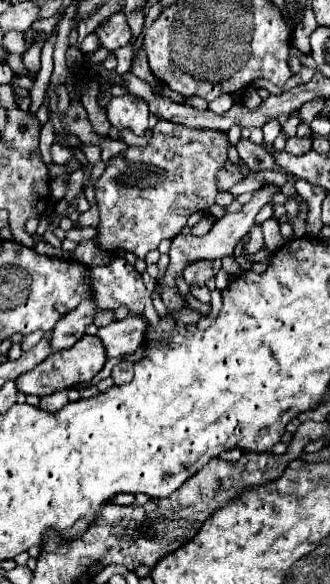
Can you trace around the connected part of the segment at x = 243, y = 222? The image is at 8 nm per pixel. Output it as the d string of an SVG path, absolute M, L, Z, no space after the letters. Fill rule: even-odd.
M265 185L263 189L255 191L253 197L251 197L251 201L245 203L241 211L237 211L237 213L225 213L225 215L213 225L213 229L211 229L205 237L193 237L193 235L181 235L181 233L175 235L175 239L171 241L171 249L169 249L171 263L169 263L169 269L167 269L165 277L157 283L157 289L163 291L165 285L175 287L175 277L183 275L183 269L185 269L189 263L197 261L197 259L209 259L209 261L213 261L213 259L233 257L233 251L235 251L237 243L243 241L243 239L249 235L249 229L251 229L253 223L255 223L257 211L259 211L265 203L269 203L275 193L279 193L279 187L275 187L275 185Z

